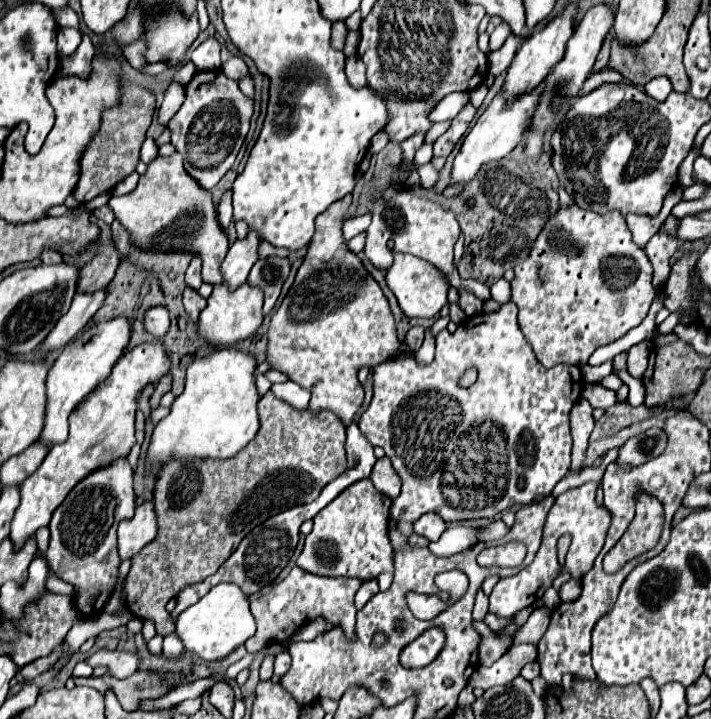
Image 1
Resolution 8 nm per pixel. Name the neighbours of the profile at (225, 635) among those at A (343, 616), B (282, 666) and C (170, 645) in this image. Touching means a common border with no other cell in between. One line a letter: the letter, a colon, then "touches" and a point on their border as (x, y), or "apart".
A: touches (254, 621)
B: apart
C: touches (180, 639)

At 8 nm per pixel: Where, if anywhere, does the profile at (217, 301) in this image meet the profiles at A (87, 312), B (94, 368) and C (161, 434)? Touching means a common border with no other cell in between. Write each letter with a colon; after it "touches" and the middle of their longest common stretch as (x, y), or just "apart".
A: apart
B: apart
C: touches (223, 346)

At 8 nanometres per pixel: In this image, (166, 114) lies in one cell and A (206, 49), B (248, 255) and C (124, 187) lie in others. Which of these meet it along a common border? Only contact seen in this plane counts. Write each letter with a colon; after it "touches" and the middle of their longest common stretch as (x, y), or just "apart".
A: apart
B: apart
C: apart

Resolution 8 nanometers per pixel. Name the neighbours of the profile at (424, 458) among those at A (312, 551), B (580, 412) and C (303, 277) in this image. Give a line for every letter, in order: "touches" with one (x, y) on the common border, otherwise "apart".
A: touches (389, 511)
B: touches (570, 433)
C: touches (383, 361)

